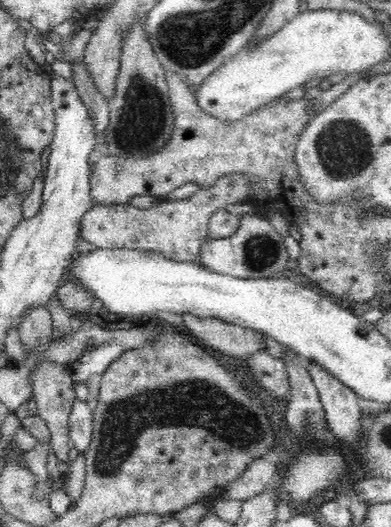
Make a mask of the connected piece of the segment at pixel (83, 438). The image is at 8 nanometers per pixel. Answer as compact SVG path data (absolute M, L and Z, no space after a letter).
M76 398L72 403L69 416L69 438L74 444L75 452L86 452L89 449L93 433L94 413L90 404Z

